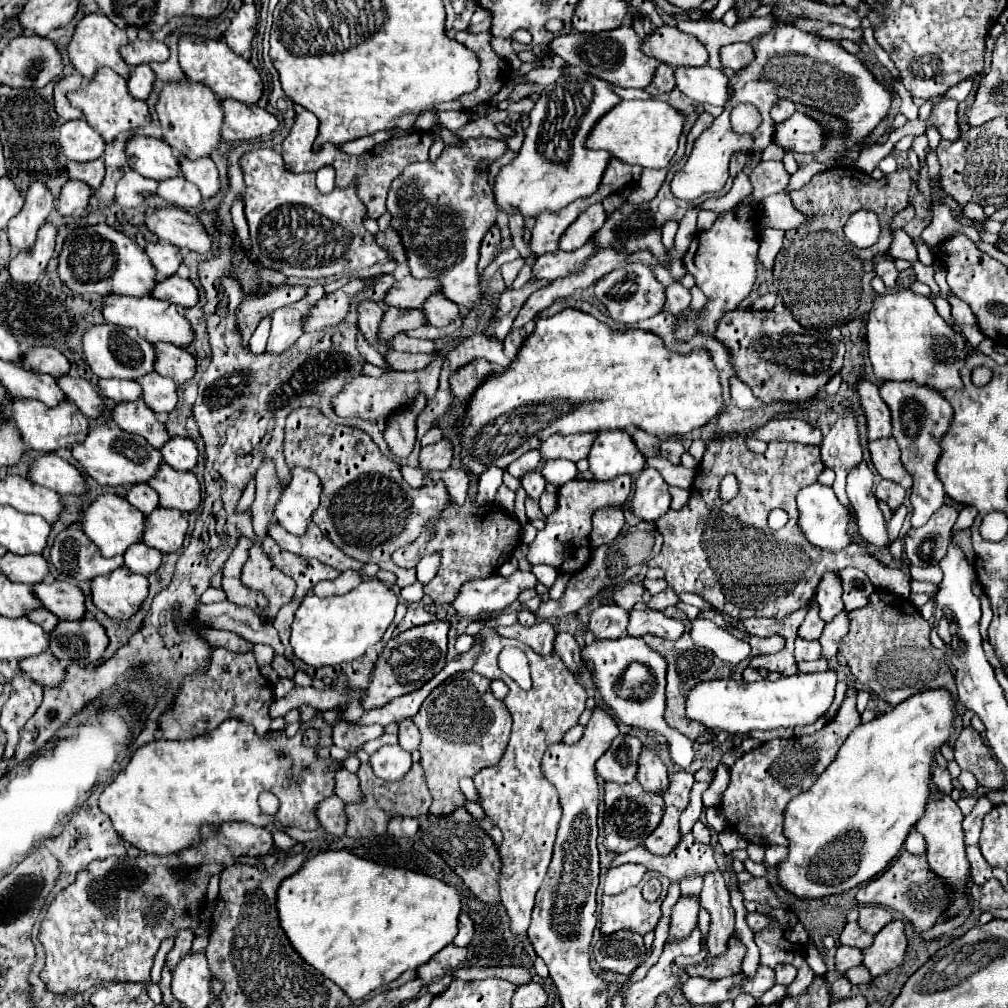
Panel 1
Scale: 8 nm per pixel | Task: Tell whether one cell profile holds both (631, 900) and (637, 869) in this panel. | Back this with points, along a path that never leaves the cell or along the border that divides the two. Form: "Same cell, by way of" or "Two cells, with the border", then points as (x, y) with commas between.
Two cells, with the border (604, 895), (615, 896), (632, 886), (636, 886), (636, 884), (643, 880), (647, 871)

